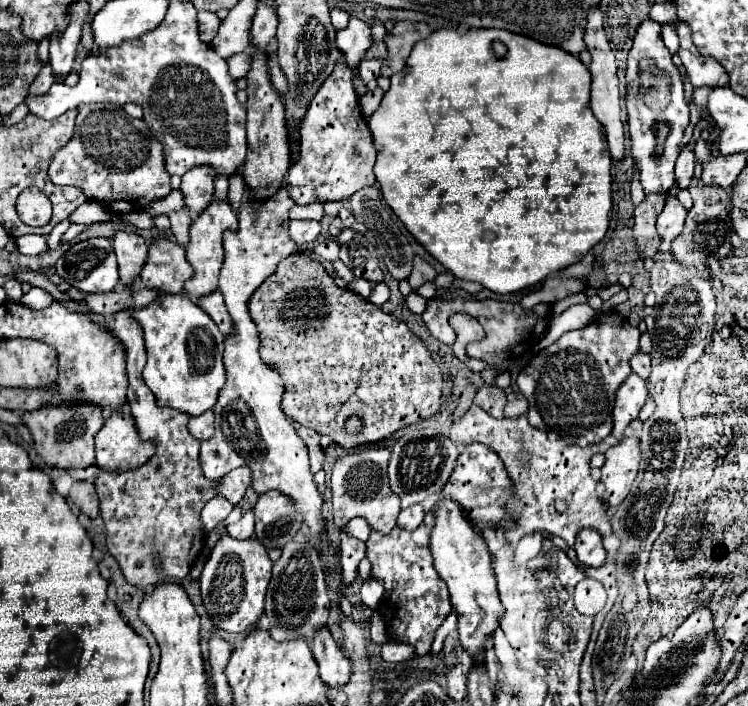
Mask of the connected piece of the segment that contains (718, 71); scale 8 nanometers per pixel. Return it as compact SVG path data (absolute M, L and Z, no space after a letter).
M679 22L677 36L681 40L679 58L681 58L681 64L687 72L689 82L693 84L693 88L699 88L699 86L709 86L709 88L727 86L729 78L727 78L725 68L717 60L705 58L697 52L697 48L695 48L691 36L689 36L689 26Z

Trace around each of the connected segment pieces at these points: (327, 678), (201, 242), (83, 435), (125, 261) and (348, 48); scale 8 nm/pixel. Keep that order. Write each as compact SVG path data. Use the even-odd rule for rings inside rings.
M327 628L319 630L313 640L309 640L311 652L319 666L319 676L329 688L341 688L349 682L351 670L349 660L343 658L343 650L333 640L331 632Z
M213 200L205 212L193 220L193 226L189 230L189 246L187 246L187 260L195 268L195 276L185 284L185 292L193 298L207 296L217 290L217 278L223 264L223 232L225 230L237 230L237 216L229 208L229 202L217 202Z
M91 404L55 406L39 412L23 414L25 426L33 434L33 448L37 454L55 468L87 468L93 464L93 438L103 424L103 410Z
M117 232L113 238L113 248L119 264L119 280L123 286L133 288L147 260L147 242L133 232Z
M351 16L349 26L345 30L337 32L337 50L345 56L345 62L353 70L353 88L359 98L367 94L367 86L359 76L359 64L365 58L371 44L373 44L373 38L371 38L369 24L363 20L357 20L355 16Z

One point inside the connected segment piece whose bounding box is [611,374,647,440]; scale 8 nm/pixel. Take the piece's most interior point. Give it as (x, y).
(631, 396)

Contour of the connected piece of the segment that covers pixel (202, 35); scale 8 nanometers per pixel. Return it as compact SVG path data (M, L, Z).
M199 12L197 14L197 28L199 28L199 40L205 44L211 44L219 30L221 20L217 18L215 12Z

